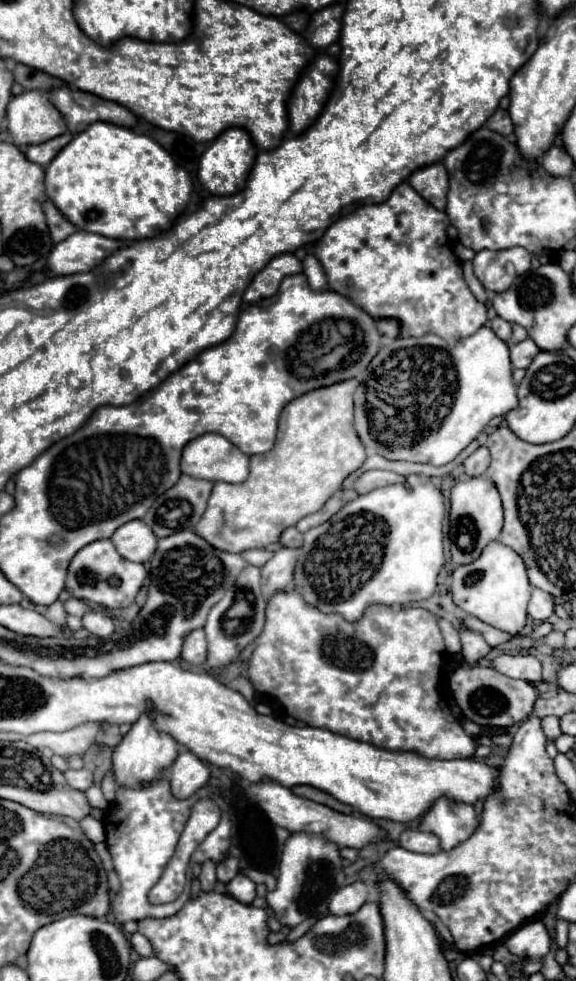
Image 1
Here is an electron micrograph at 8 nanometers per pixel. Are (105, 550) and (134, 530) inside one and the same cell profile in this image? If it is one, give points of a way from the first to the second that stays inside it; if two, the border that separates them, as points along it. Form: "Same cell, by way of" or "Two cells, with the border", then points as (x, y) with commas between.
Two cells, with the border (110, 539), (113, 545), (115, 545), (115, 549), (125, 559), (147, 565)

